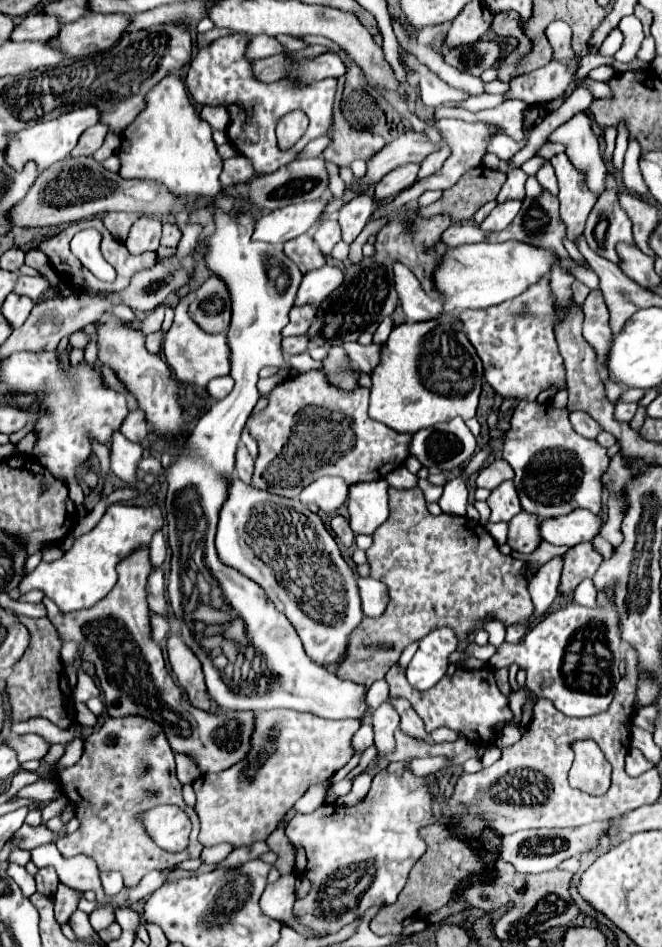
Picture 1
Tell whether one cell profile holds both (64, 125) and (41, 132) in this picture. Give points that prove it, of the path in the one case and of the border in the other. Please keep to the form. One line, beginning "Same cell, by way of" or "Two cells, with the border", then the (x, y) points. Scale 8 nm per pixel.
Same cell, by way of (53, 132)

